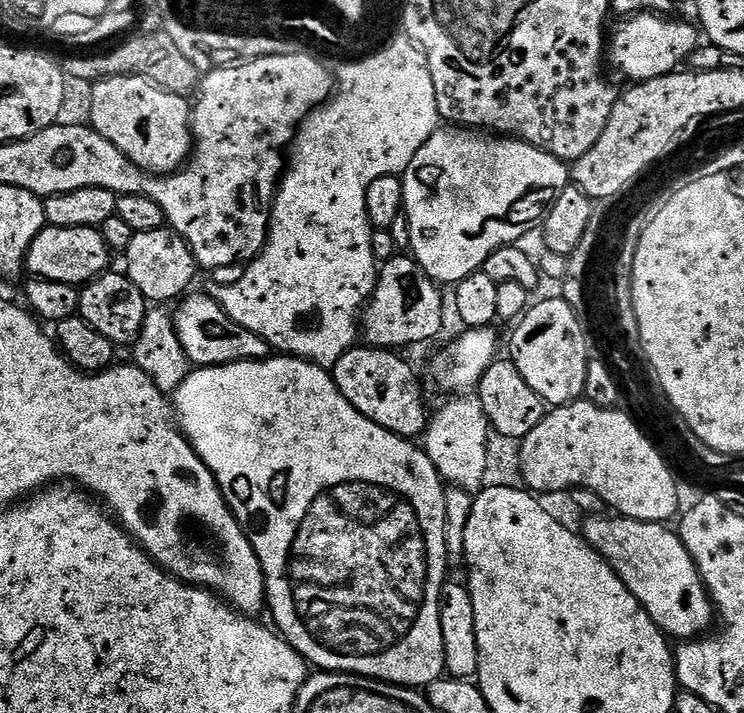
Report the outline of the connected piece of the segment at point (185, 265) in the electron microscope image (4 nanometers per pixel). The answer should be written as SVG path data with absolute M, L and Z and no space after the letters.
M165 226L158 230L146 230L135 233L126 253L128 268L126 274L142 290L144 299L149 302L176 302L189 291L192 279L198 273L198 265L194 254L183 238L171 228Z

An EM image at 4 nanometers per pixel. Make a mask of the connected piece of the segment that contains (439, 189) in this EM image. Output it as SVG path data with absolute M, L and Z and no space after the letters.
M441 126L414 154L414 162L404 171L404 212L410 222L410 252L420 269L437 285L455 286L471 272L483 269L494 250L507 248L539 225L560 191L570 184L570 168L565 161L527 144L524 140L485 134L467 126Z

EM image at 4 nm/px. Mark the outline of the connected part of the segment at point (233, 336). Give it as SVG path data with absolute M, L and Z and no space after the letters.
M188 294L175 305L174 319L178 342L183 346L193 365L212 368L216 364L233 364L243 360L267 360L270 349L258 334L250 334L246 326L238 326L226 310L213 300L211 295L192 296Z

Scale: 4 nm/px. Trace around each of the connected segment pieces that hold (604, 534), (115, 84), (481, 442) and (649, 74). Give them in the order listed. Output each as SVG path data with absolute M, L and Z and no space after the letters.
M619 514L589 515L582 535L620 575L620 581L669 637L688 642L714 624L714 605L704 579L679 535L664 524L631 520Z
M107 76L105 80L97 80L91 85L92 93L88 96L88 116L90 126L98 134L102 134L102 138L106 138L110 142L114 142L114 146L118 146L118 150L122 150L122 154L126 154L126 158L130 158L130 162L138 165L142 171L149 174L167 174L176 171L177 168L183 168L188 162L194 147L192 138L192 109L189 101L178 94L170 94L166 89L160 88L156 84L151 84L145 76Z
M456 394L448 399L452 398L453 400L446 401L436 413L434 411L431 413L428 427L422 436L422 447L425 454L430 458L430 462L434 462L440 479L444 481L445 485L465 488L467 492L475 494L485 487L483 474L486 473L486 454L490 425L486 414L482 410L482 402L479 395Z
M639 12L636 16L630 16L619 21L620 29L613 31L610 36L610 64L617 68L624 76L629 76L629 81L643 82L653 80L659 76L665 76L677 71L680 64L689 59L697 48L701 47L702 36L695 23L687 24L684 20L671 20L668 14L657 14L655 12Z

